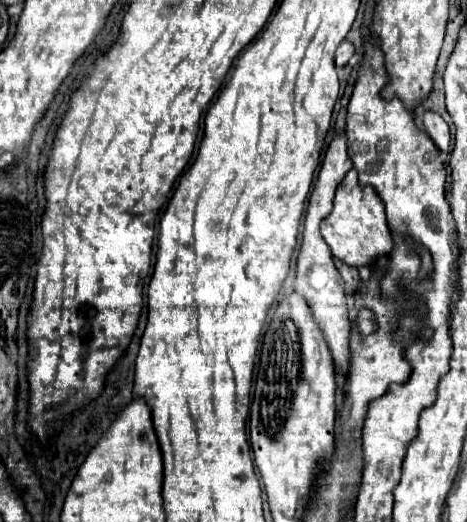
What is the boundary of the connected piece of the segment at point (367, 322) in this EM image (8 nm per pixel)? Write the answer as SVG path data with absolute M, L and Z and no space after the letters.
M361 309L359 317L357 317L357 323L359 323L359 329L363 335L369 335L373 329L375 329L375 315L367 309Z

